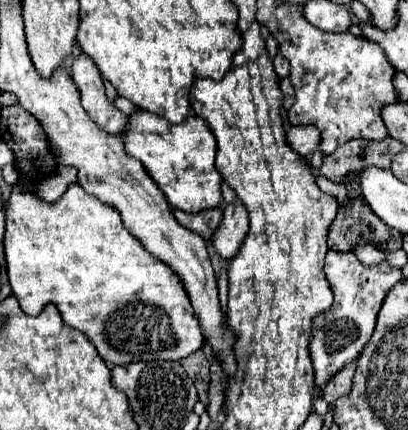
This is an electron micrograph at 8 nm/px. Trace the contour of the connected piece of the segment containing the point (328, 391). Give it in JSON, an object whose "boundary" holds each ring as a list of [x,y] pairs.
{"boundary":[[[355,361],[347,363],[347,365],[345,365],[339,373],[335,373],[335,377],[325,385],[325,389],[323,389],[323,399],[325,399],[327,403],[333,403],[335,399],[339,399],[339,397],[343,397],[343,395],[347,395],[347,393],[351,391],[351,377],[353,377],[353,373],[355,373],[355,367],[357,367]]]}

